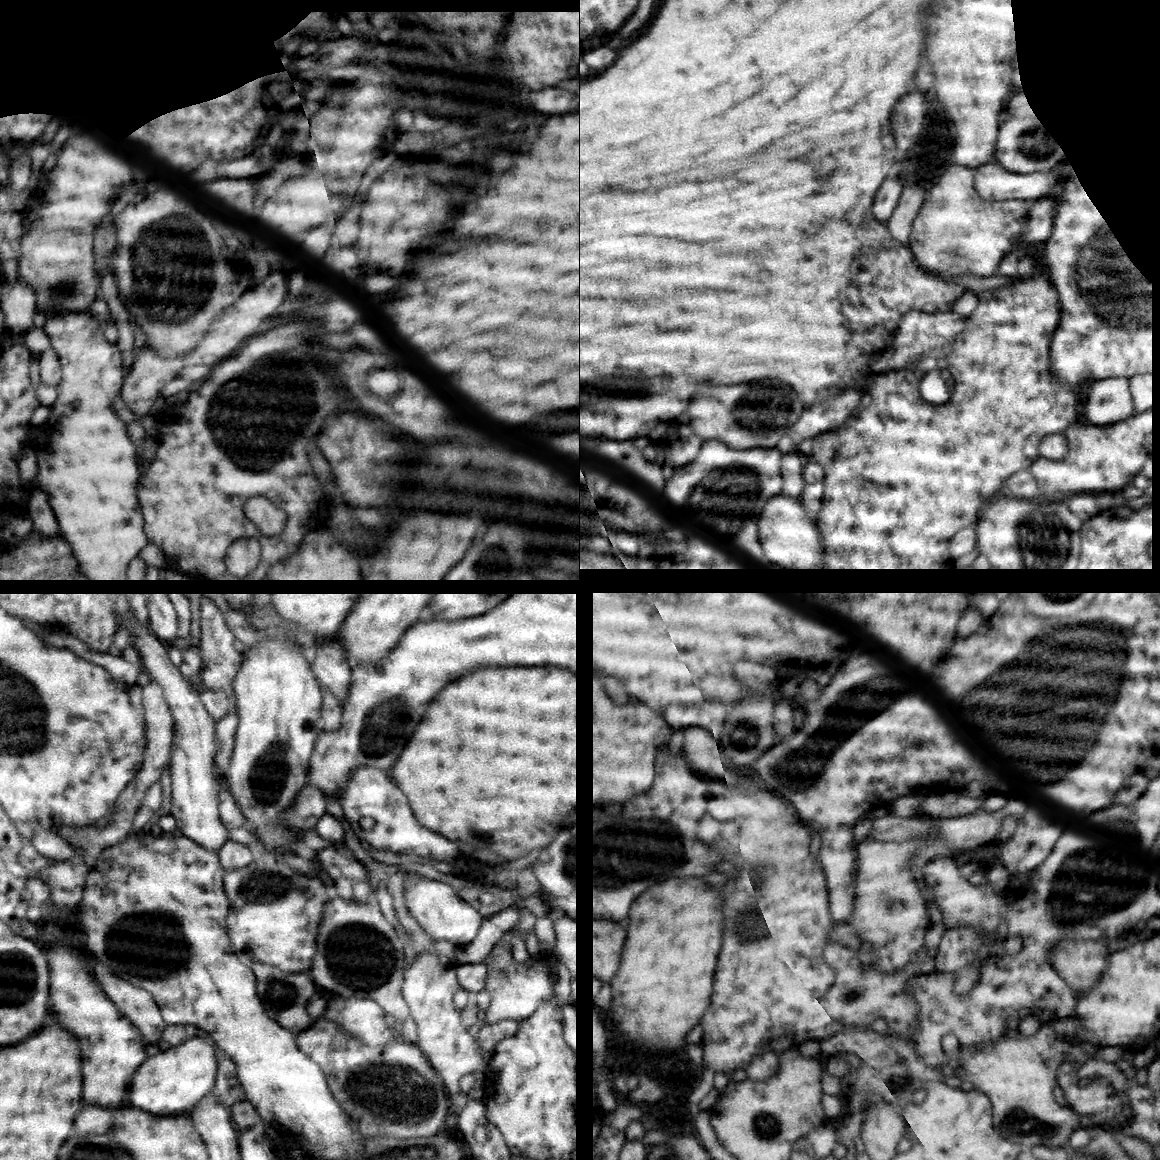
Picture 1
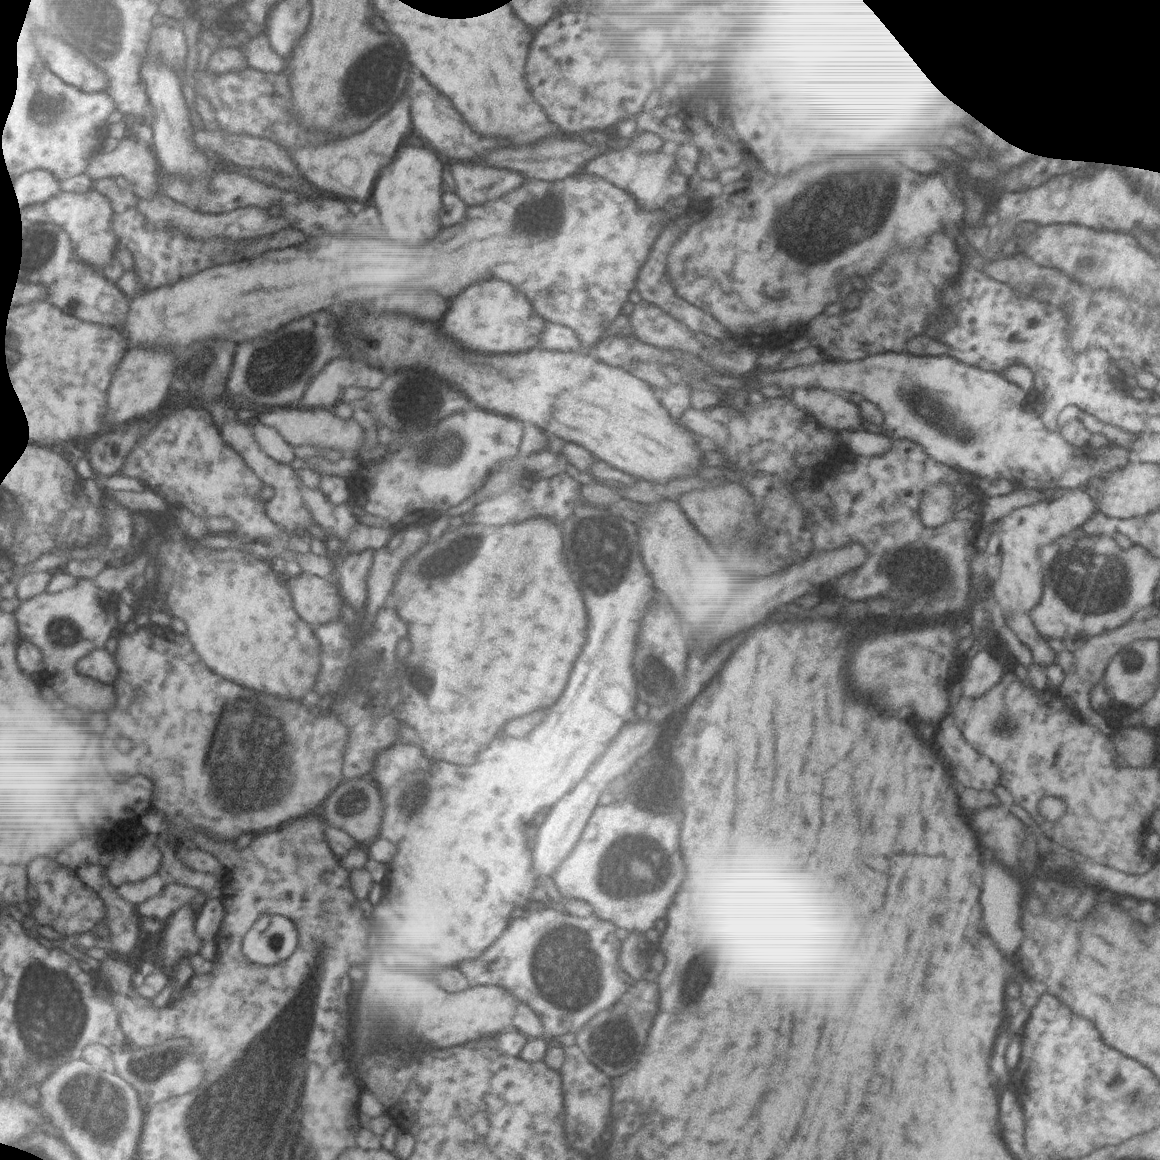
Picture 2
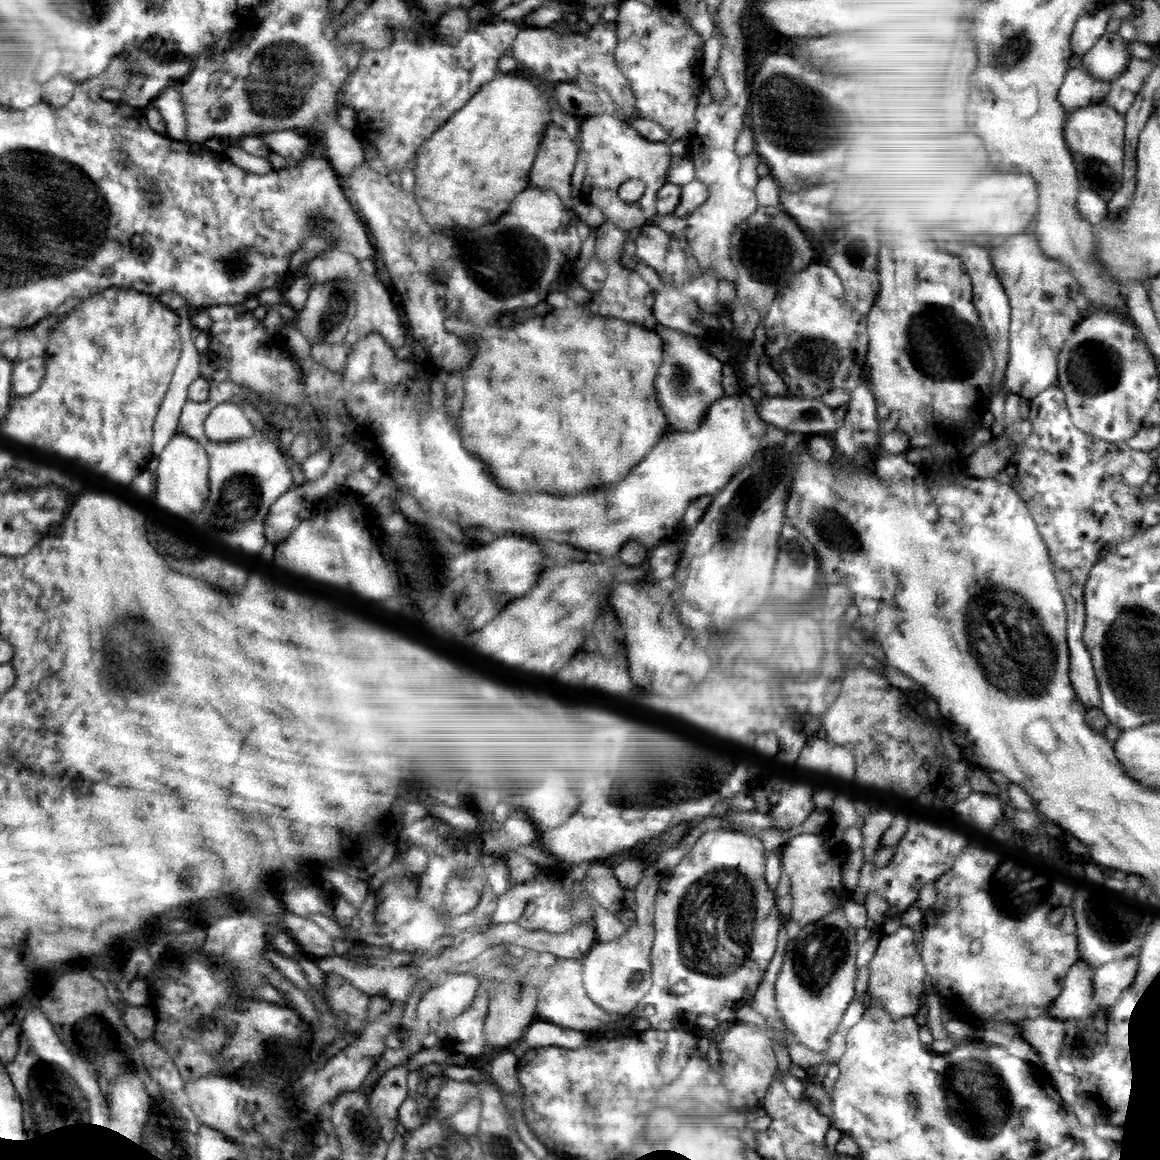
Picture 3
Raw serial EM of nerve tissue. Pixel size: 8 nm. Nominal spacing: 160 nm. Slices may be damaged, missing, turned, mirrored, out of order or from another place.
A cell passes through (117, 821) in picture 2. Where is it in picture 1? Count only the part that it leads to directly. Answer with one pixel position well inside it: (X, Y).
(858, 996)

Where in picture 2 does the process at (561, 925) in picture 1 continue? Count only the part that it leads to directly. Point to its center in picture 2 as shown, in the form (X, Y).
(314, 599)

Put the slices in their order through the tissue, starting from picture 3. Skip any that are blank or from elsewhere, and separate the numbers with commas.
3, 1, 2

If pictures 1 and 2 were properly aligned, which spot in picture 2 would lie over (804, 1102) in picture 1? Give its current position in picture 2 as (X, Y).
(67, 684)

